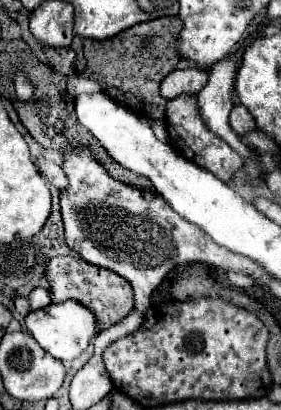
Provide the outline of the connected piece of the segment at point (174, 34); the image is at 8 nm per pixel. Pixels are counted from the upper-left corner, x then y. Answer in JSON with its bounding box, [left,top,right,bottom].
[72,16,184,122]

